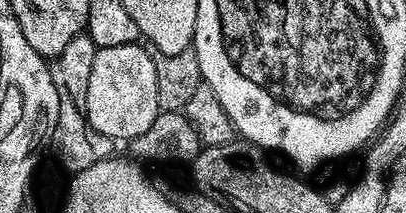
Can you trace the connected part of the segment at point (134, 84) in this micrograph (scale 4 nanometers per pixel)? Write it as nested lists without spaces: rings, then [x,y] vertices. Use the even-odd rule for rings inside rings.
[[[140,42],[131,45],[98,47],[95,65],[91,65],[91,81],[87,81],[87,117],[99,134],[114,141],[131,141],[147,129],[159,113],[155,89],[156,58],[141,48]]]

